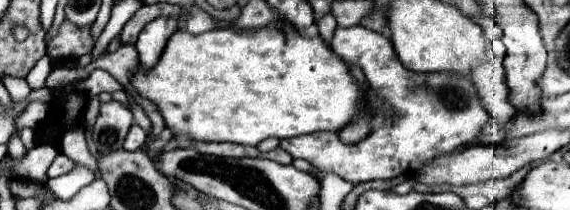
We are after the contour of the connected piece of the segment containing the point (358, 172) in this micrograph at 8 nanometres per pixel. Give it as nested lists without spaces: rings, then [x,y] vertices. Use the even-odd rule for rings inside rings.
[[[337,27],[331,39],[331,49],[347,63],[359,65],[361,71],[365,73],[367,81],[371,81],[371,89],[373,93],[379,97],[379,101],[383,103],[385,109],[393,109],[399,113],[399,117],[387,119],[381,123],[381,127],[377,127],[375,131],[371,131],[371,135],[367,139],[363,139],[361,143],[349,147],[345,143],[341,143],[337,139],[337,133],[311,133],[311,135],[303,135],[297,137],[293,141],[281,141],[281,147],[293,155],[293,157],[301,157],[305,161],[309,161],[319,173],[335,173],[351,183],[363,183],[363,181],[373,181],[373,179],[393,179],[401,173],[417,171],[423,167],[423,163],[427,163],[429,159],[435,159],[439,155],[451,153],[455,149],[459,149],[461,145],[467,145],[469,141],[473,141],[475,137],[481,135],[483,127],[489,123],[489,113],[483,105],[483,101],[479,99],[473,81],[469,77],[459,79],[459,75],[439,75],[439,73],[413,73],[407,71],[393,49],[391,39],[387,39],[381,33],[375,33],[367,27]]]

